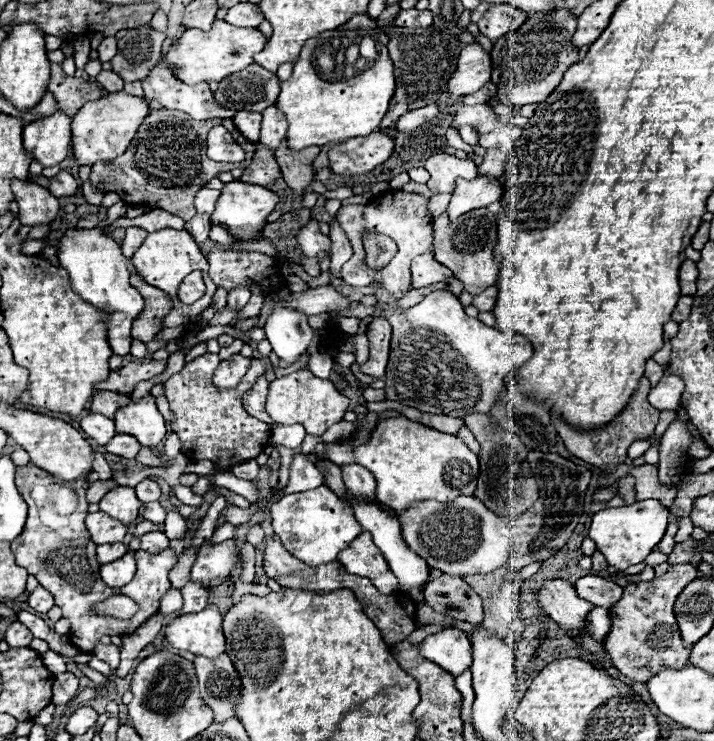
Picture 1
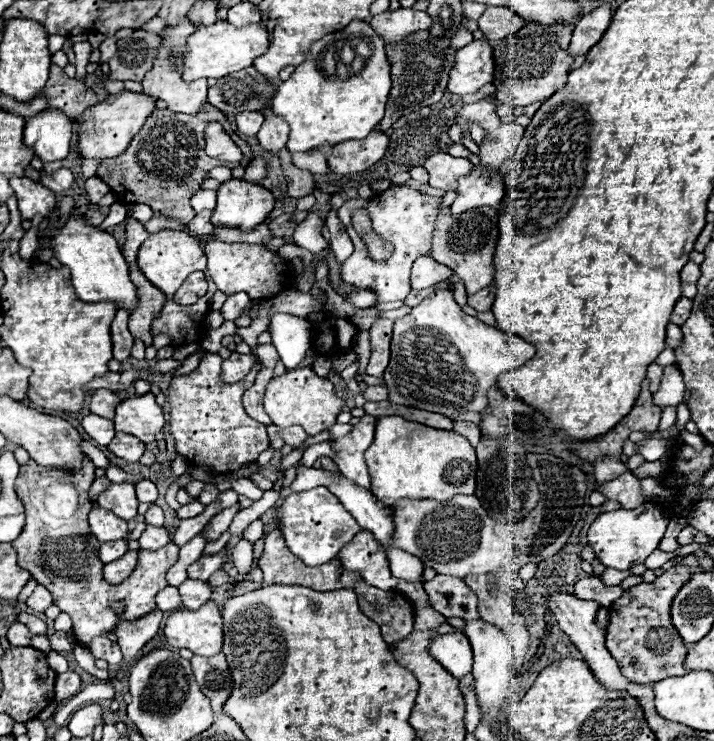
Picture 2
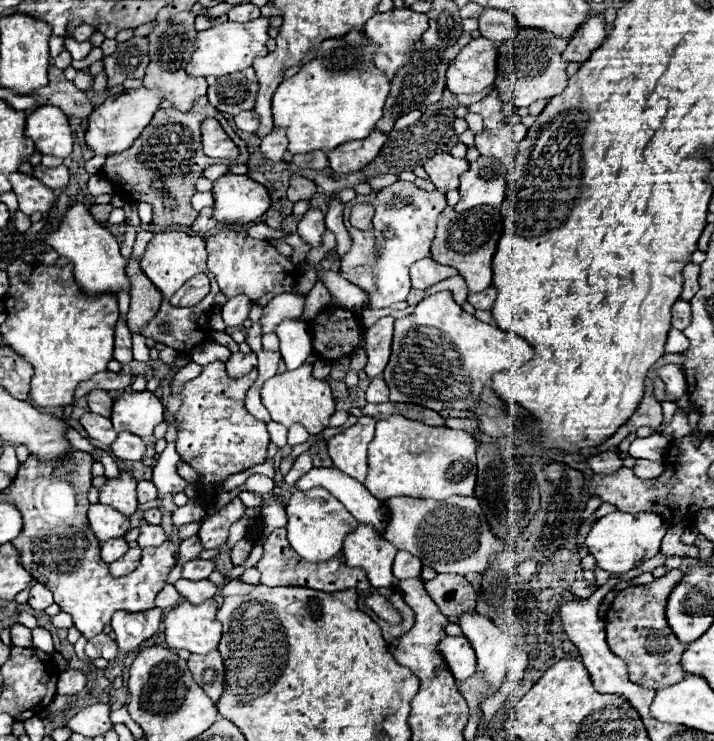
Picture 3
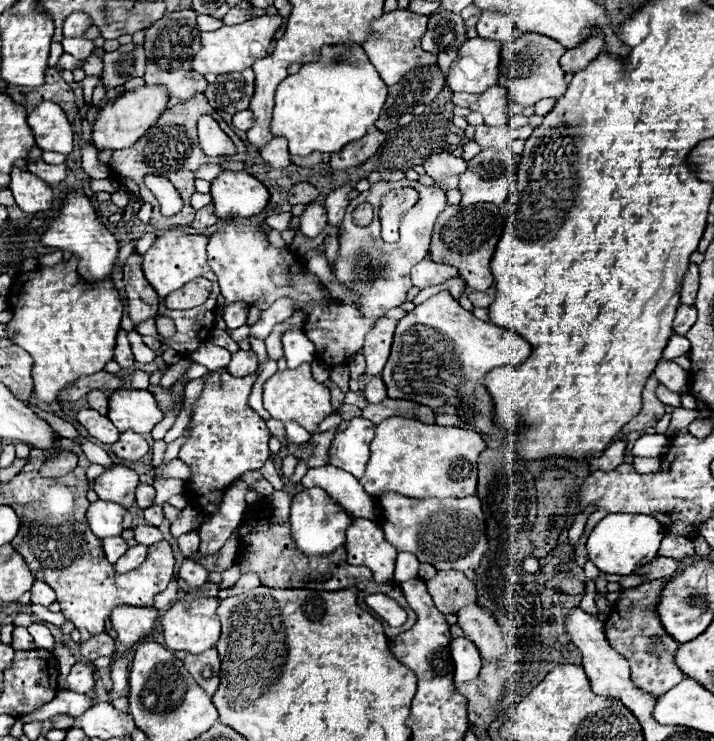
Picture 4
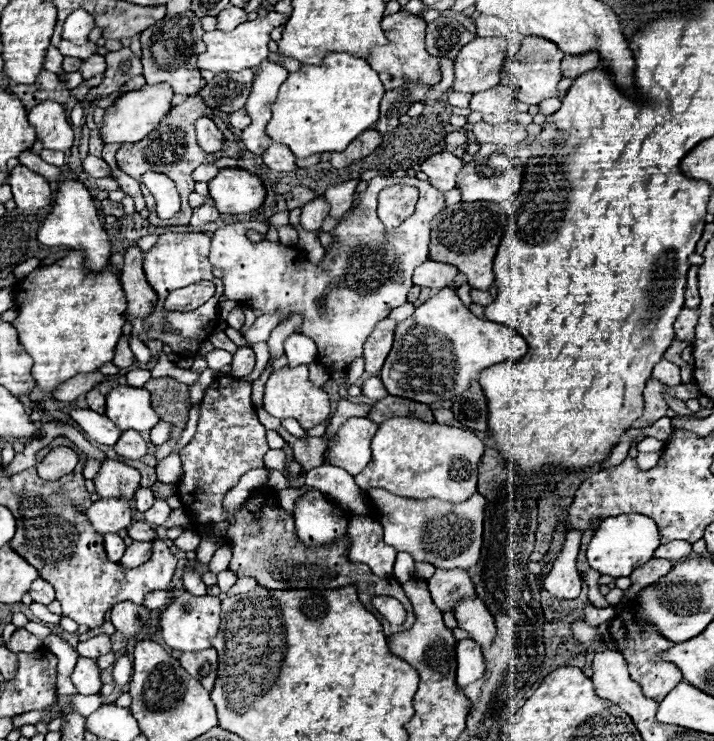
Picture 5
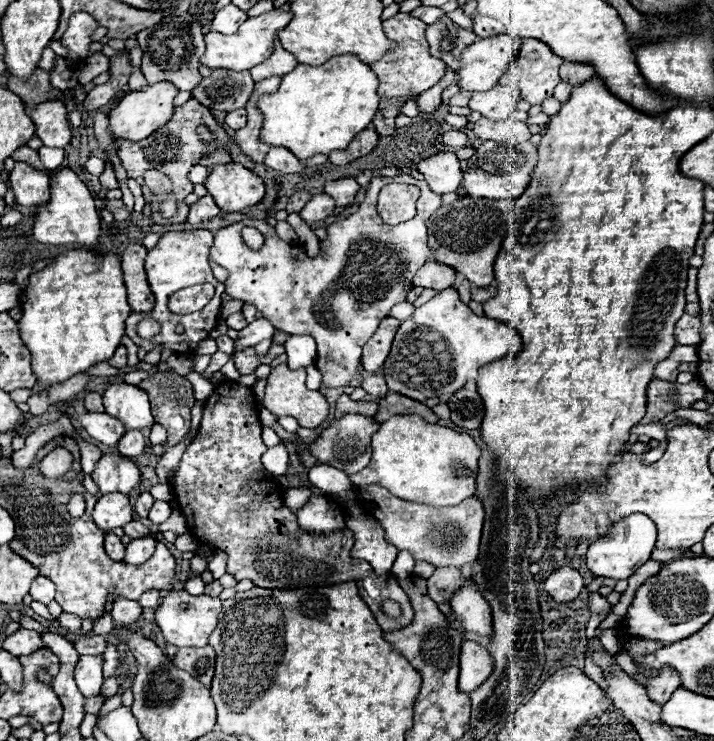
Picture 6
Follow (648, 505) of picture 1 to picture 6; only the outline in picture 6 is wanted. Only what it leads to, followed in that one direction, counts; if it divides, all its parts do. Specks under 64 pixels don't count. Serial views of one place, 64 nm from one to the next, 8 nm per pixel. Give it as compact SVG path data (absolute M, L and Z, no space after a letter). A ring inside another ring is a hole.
M632 514L620 520L618 524L614 524L606 540L598 540L596 544L588 548L586 552L588 570L594 576L604 576L604 578L614 578L614 580L630 578L644 562L650 560L654 542L656 542L656 526L652 524L652 520L648 520L648 516L644 514Z

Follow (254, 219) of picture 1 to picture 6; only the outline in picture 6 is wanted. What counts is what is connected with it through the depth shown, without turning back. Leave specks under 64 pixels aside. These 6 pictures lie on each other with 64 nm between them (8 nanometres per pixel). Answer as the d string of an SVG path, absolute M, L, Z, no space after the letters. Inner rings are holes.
M238 162L210 166L210 176L206 178L204 186L208 188L208 194L214 198L216 206L220 210L224 210L224 212L240 212L244 208L250 208L250 206L258 204L264 198L264 182L262 182L262 178L256 176L254 172L250 172L248 168L244 168Z

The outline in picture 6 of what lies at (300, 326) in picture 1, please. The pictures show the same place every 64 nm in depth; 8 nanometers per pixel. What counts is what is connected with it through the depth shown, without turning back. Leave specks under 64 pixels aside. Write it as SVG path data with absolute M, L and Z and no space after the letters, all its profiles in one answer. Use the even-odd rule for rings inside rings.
M290 336L284 346L292 370L308 368L316 362L316 342L310 336Z

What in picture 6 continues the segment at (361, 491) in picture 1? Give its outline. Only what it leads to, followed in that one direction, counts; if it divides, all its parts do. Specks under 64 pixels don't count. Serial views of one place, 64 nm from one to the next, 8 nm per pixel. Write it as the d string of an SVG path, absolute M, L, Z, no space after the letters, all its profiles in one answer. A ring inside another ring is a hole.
M346 412L344 416L332 420L328 428L320 430L320 434L310 444L310 454L320 464L334 466L334 468L338 468L338 470L342 470L346 474L356 474L362 468L366 468L368 462L370 462L370 456L372 456L370 438L372 438L372 434L376 430L378 430L378 422L374 418L362 416L362 414L356 414L356 412Z

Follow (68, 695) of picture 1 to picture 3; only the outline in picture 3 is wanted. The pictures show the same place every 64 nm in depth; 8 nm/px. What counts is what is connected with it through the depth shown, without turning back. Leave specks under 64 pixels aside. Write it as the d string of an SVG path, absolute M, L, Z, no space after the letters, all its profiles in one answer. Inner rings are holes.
M68 670L62 672L58 678L58 694L78 694L86 688L88 676L82 670Z

